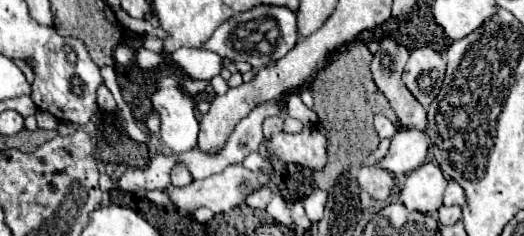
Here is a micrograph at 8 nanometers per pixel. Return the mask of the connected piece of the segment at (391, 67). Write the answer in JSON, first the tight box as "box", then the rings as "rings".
{"box":[372,38,426,130],"rings":[[[390,38],[380,42],[380,50],[372,60],[372,76],[378,90],[390,102],[400,128],[426,130],[426,110],[412,96],[412,92],[402,82],[402,70],[408,60],[408,50]]]}

